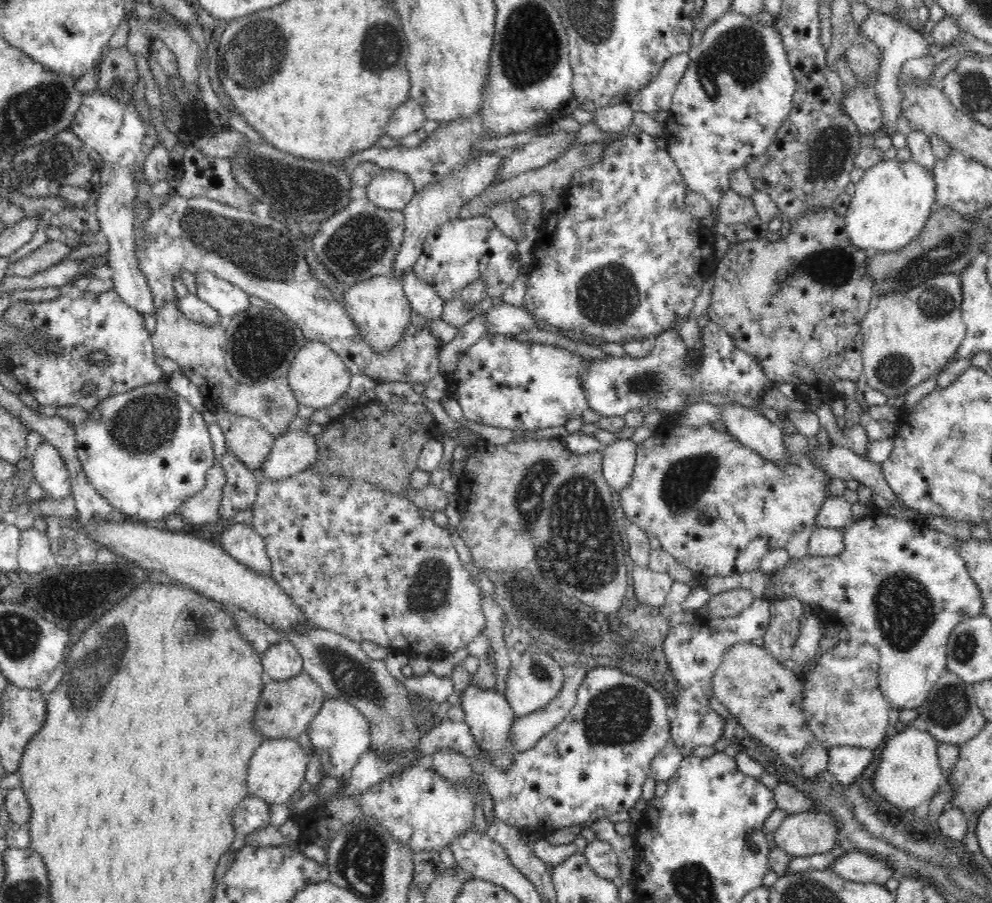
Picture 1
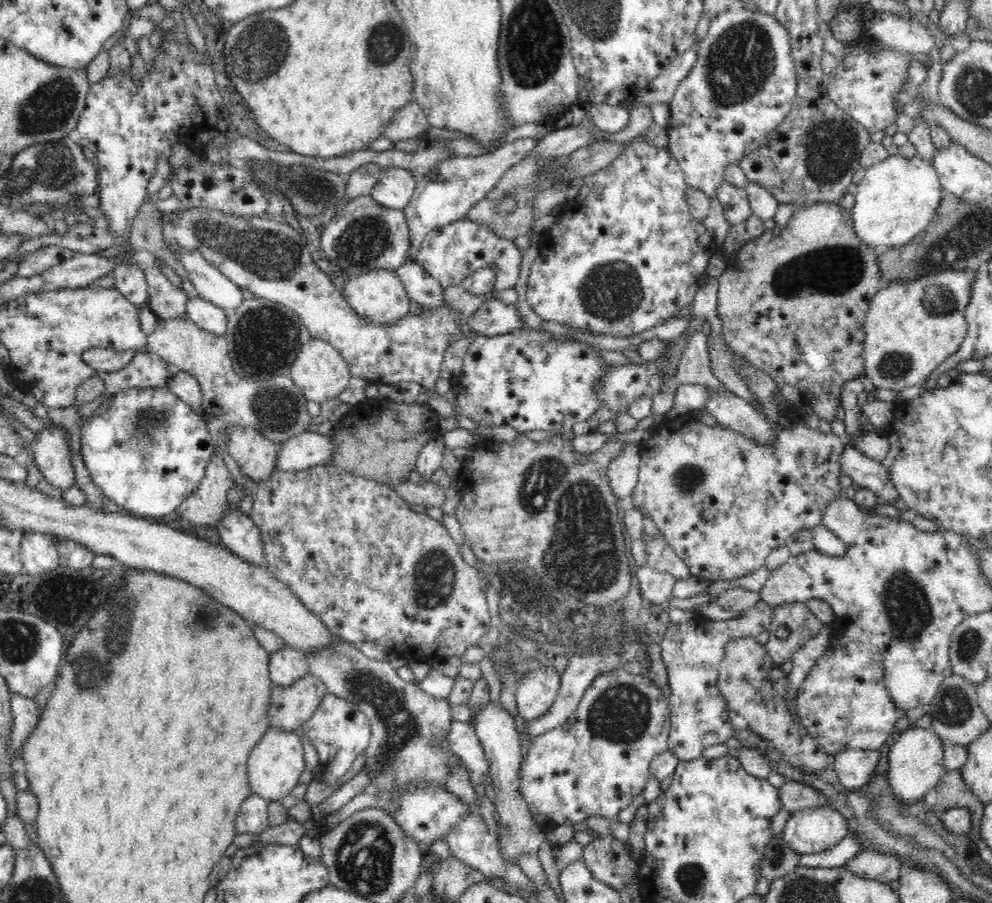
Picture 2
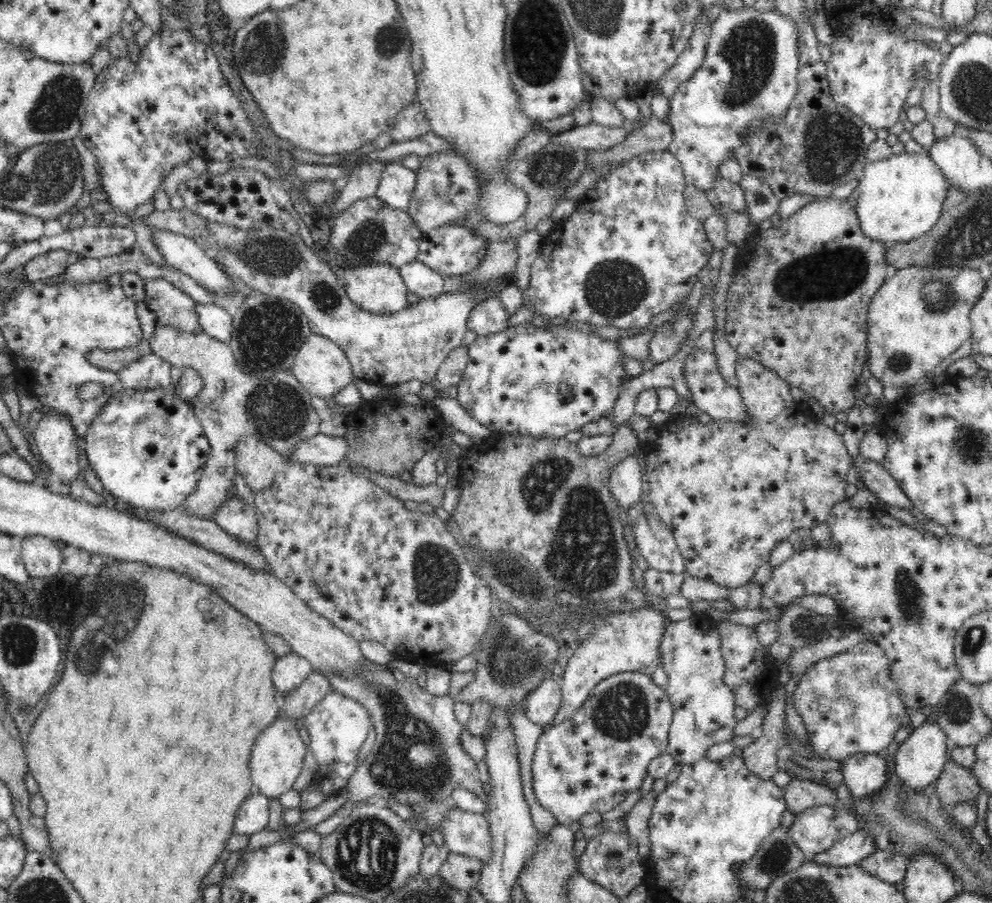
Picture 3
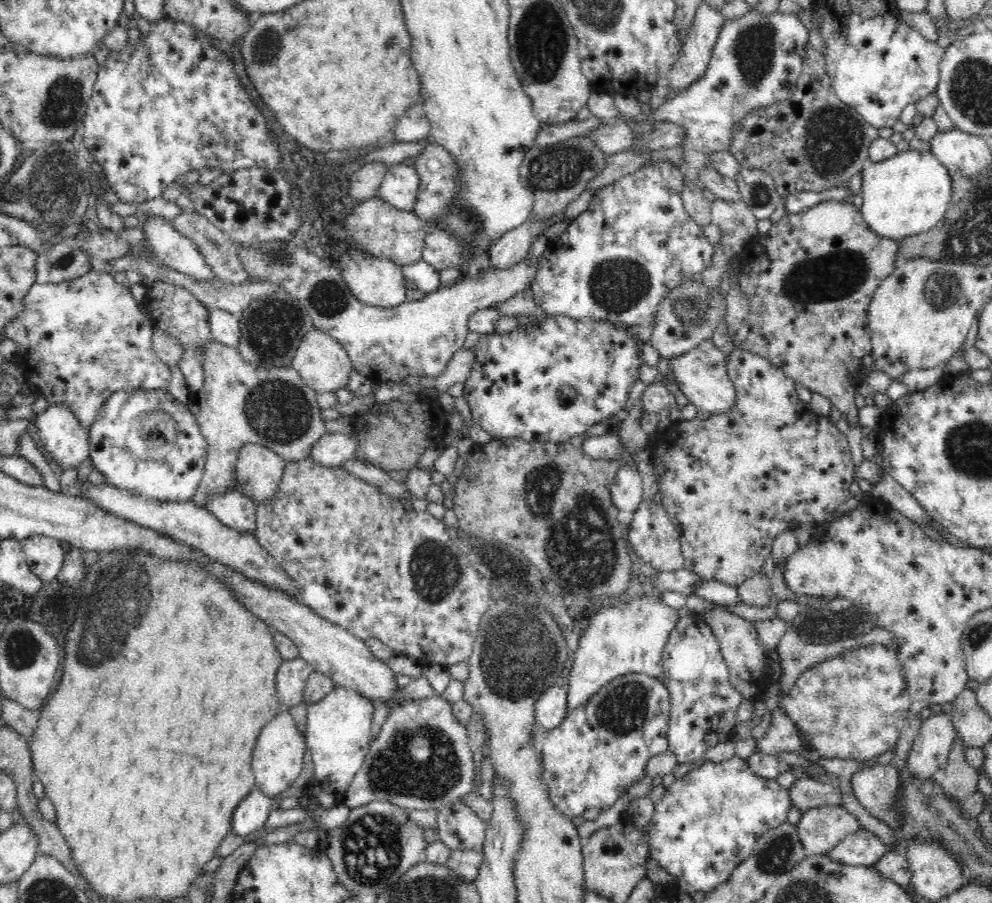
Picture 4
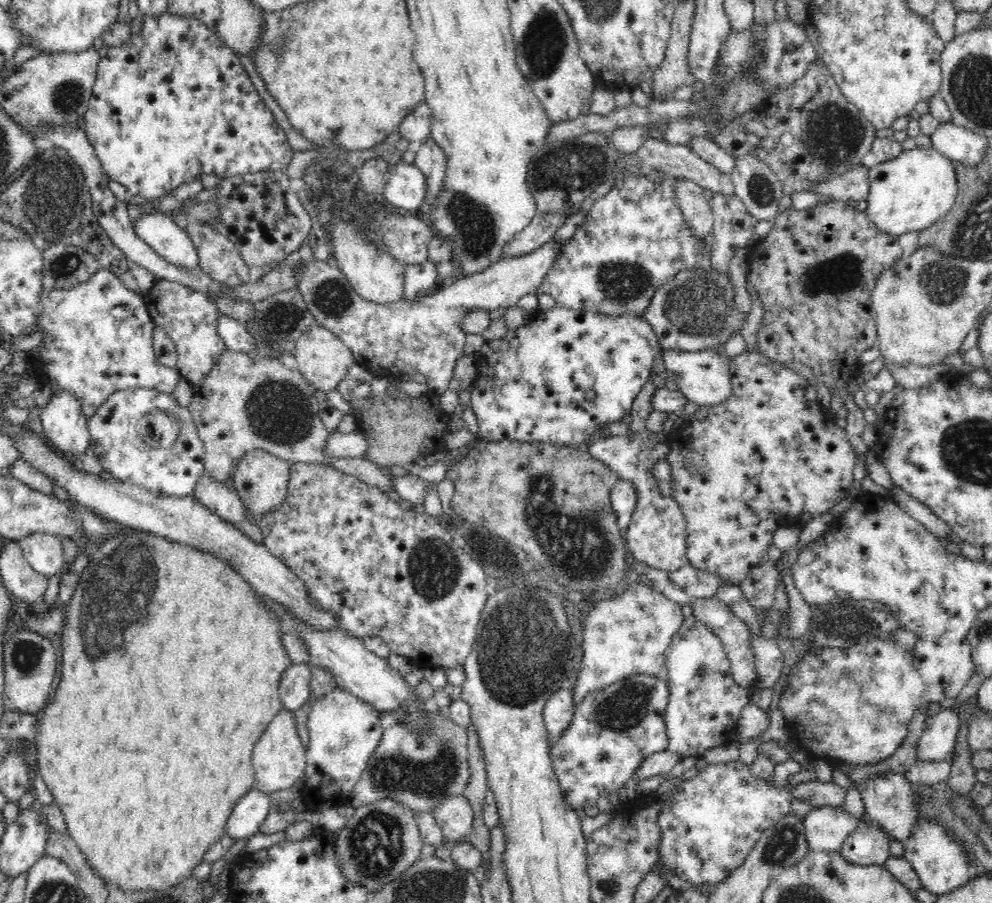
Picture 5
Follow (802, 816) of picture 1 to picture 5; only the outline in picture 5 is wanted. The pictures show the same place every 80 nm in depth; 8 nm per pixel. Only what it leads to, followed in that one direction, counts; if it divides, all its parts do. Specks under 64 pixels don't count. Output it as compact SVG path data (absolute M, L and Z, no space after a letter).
M821 806L804 817L806 840L816 852L838 851L842 843L853 834L860 821L843 806Z

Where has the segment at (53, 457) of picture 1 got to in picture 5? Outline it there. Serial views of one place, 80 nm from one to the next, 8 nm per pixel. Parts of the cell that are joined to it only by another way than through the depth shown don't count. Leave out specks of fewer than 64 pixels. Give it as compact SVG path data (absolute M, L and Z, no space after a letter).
M71 392L53 394L40 418L45 440L70 460L82 458L90 447L88 419L81 409L81 400Z

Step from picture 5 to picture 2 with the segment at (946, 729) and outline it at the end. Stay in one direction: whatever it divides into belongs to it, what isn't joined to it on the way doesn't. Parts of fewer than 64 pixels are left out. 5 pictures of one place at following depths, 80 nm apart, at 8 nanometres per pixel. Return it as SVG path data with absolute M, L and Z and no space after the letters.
M910 726L889 746L887 781L893 795L904 804L918 804L938 786L945 773L943 740L932 728Z

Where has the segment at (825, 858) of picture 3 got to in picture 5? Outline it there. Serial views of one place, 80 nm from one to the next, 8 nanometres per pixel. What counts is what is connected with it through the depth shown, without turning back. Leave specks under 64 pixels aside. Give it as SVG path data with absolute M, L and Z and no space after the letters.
M860 823L839 848L839 853L851 864L882 865L891 855L889 837L880 828Z

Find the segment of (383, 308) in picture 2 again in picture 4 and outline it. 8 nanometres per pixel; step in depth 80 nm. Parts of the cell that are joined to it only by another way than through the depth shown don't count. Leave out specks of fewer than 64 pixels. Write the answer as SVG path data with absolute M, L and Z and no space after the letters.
M344 250L336 257L342 267L341 276L350 292L364 304L392 308L406 302L407 287L402 267L387 258L374 258L368 255L356 256L356 251Z

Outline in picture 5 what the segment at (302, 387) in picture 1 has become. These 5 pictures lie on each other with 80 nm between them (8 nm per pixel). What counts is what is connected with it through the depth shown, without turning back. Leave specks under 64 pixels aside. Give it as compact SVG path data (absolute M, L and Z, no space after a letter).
M317 323L310 326L300 337L292 354L298 363L297 369L311 386L326 393L335 390L348 374L349 368L355 364L352 351L331 330L318 326Z

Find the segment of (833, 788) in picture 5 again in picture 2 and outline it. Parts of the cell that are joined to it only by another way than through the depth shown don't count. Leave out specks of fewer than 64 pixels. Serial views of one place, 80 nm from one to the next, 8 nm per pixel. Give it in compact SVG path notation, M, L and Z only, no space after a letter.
M786 780L779 788L779 799L782 809L789 813L803 808L829 806L833 796L826 796L813 786L800 784L794 780Z

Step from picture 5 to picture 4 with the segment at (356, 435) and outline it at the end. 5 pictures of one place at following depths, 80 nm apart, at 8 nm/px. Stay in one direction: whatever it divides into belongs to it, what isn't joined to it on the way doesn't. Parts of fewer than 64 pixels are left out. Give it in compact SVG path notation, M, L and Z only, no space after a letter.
M326 433L311 448L309 458L322 466L338 466L354 458L356 452L357 441L351 435Z

